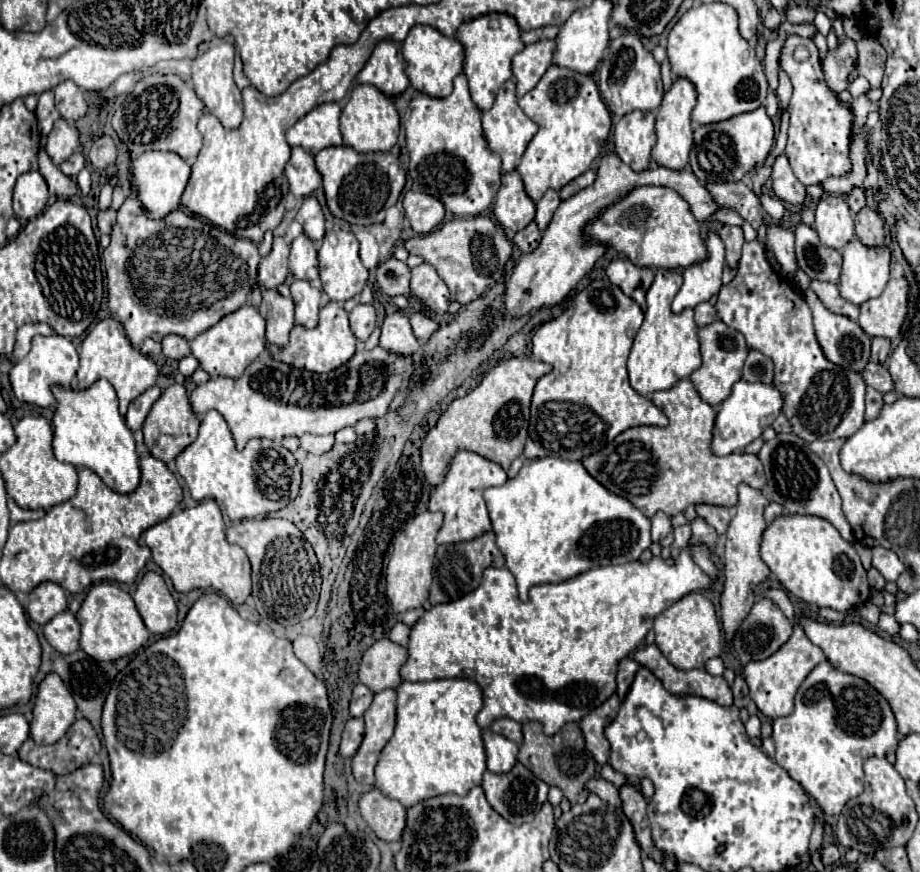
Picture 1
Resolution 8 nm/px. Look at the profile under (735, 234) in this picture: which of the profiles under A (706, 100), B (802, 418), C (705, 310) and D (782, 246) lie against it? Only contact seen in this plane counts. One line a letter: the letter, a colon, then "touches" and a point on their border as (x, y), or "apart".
A: apart
B: touches (740, 256)
C: apart
D: apart

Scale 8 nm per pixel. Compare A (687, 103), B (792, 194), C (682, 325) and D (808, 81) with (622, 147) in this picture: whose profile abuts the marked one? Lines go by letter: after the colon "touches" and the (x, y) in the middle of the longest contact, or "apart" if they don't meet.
A: touches (655, 137)
B: apart
C: apart
D: apart

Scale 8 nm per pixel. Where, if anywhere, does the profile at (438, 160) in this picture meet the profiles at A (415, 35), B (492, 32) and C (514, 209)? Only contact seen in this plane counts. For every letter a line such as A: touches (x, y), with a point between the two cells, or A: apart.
A: touches (441, 97)
B: touches (470, 94)
C: touches (496, 192)

